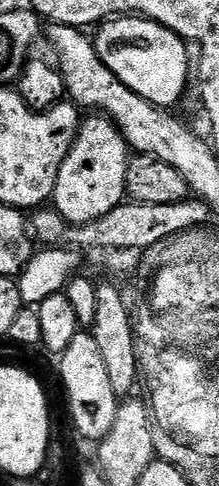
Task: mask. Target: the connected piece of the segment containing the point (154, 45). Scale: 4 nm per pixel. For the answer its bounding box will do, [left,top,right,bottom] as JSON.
[93,16,192,109]

